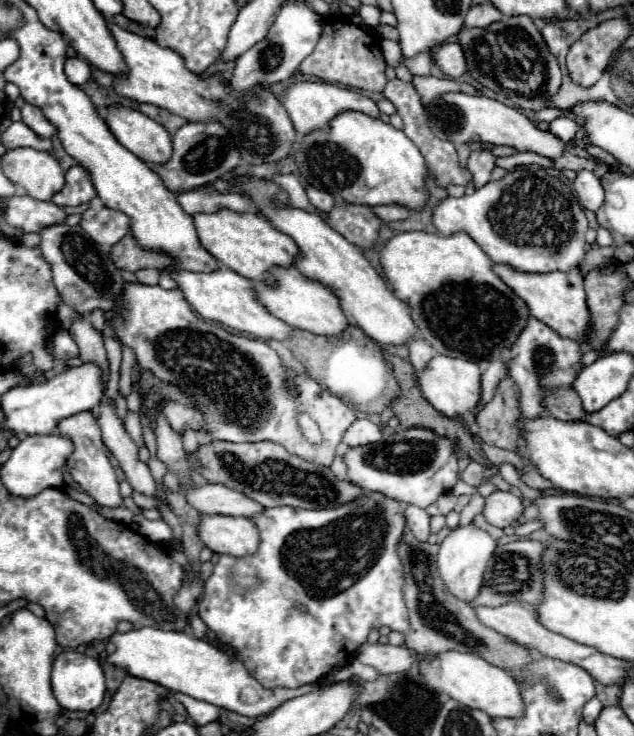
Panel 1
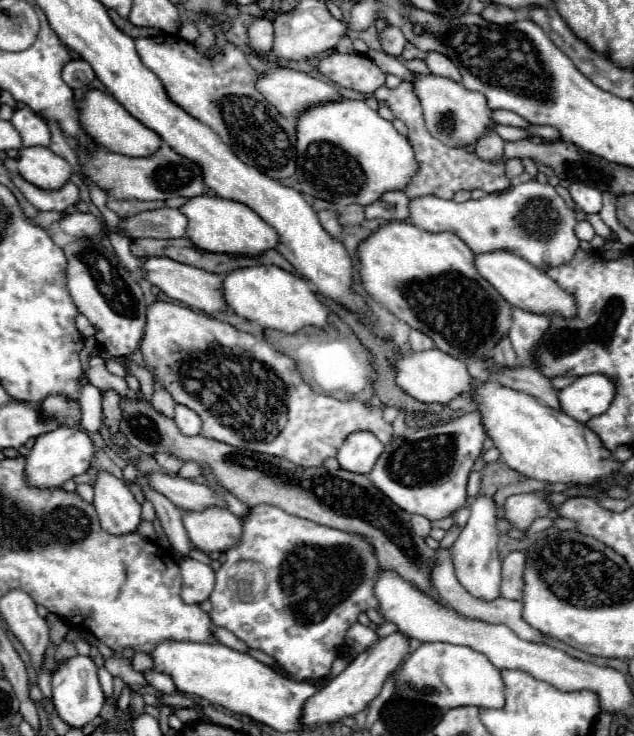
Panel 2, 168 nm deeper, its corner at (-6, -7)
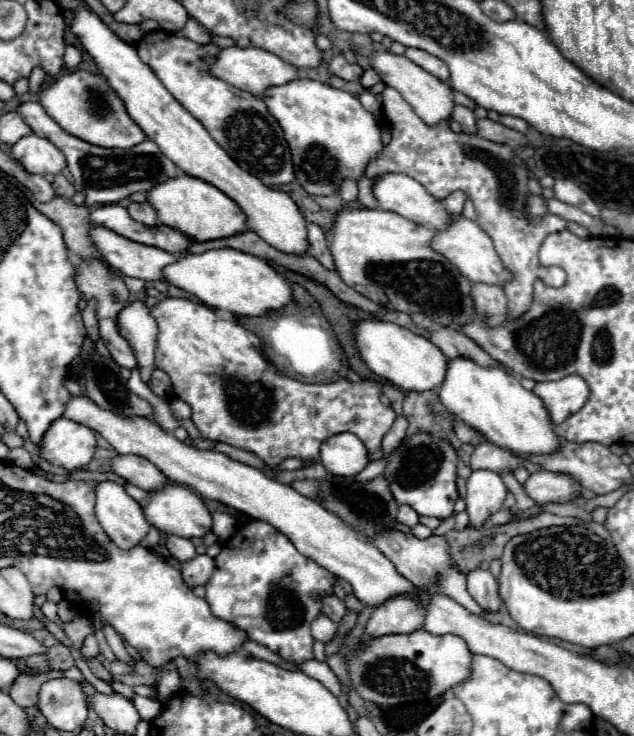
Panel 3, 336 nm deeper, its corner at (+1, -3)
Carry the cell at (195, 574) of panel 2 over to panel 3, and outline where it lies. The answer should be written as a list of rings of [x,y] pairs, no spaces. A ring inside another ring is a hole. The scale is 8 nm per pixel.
[[[208,554],[182,562],[182,578],[190,588],[206,584],[210,580],[212,572],[214,572],[214,558],[210,558]]]

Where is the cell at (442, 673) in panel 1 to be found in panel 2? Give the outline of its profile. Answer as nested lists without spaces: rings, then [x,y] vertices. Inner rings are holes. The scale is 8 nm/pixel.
[[[421,644],[395,674],[395,692],[403,698],[423,700],[439,708],[503,708],[505,684],[501,672],[479,652],[453,644]]]

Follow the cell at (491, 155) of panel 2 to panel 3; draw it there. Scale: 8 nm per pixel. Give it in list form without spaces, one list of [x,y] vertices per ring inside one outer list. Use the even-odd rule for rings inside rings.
[[[454,104],[452,118],[462,124],[462,130],[464,130],[464,132],[476,134],[476,116],[472,114],[470,108],[466,108],[466,106],[462,106],[462,104]]]

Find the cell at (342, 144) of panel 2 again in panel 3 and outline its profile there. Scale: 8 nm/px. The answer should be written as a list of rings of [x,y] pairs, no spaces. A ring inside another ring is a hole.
[[[296,78],[288,84],[262,92],[268,112],[278,120],[290,146],[296,182],[308,194],[328,196],[340,190],[344,178],[360,178],[364,168],[384,148],[376,118],[364,110],[360,100],[344,90],[310,78]]]

